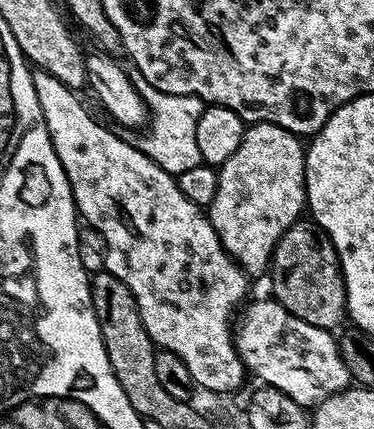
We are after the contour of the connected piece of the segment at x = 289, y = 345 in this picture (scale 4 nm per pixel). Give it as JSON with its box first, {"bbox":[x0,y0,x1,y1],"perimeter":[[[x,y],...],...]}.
{"bbox":[234,300,350,407],"perimeter":[[[249,300],[234,329],[236,350],[245,370],[251,376],[253,373],[257,382],[274,386],[290,395],[294,403],[305,407],[315,407],[330,395],[343,393],[349,388],[350,374],[340,354],[337,338],[329,330],[302,323],[302,319],[290,315],[290,311],[276,300],[267,300]]]}

